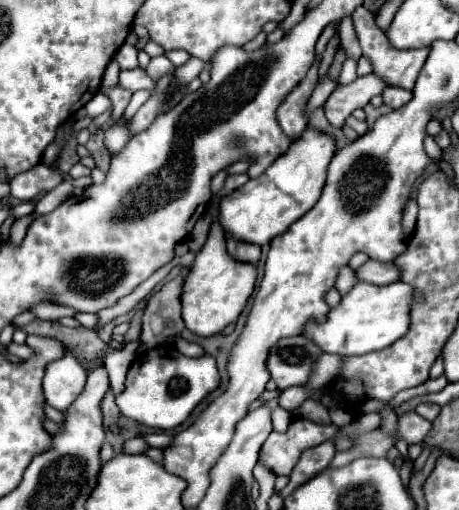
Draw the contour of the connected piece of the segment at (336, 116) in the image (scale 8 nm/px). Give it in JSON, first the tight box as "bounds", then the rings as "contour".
{"bounds":[324,73,386,129],"contour":[[[376,73],[358,77],[354,83],[348,87],[336,87],[336,91],[328,97],[324,109],[326,109],[326,119],[330,121],[332,127],[340,129],[346,121],[346,117],[354,111],[370,103],[372,97],[380,95],[386,89],[386,81],[378,77]]]}

